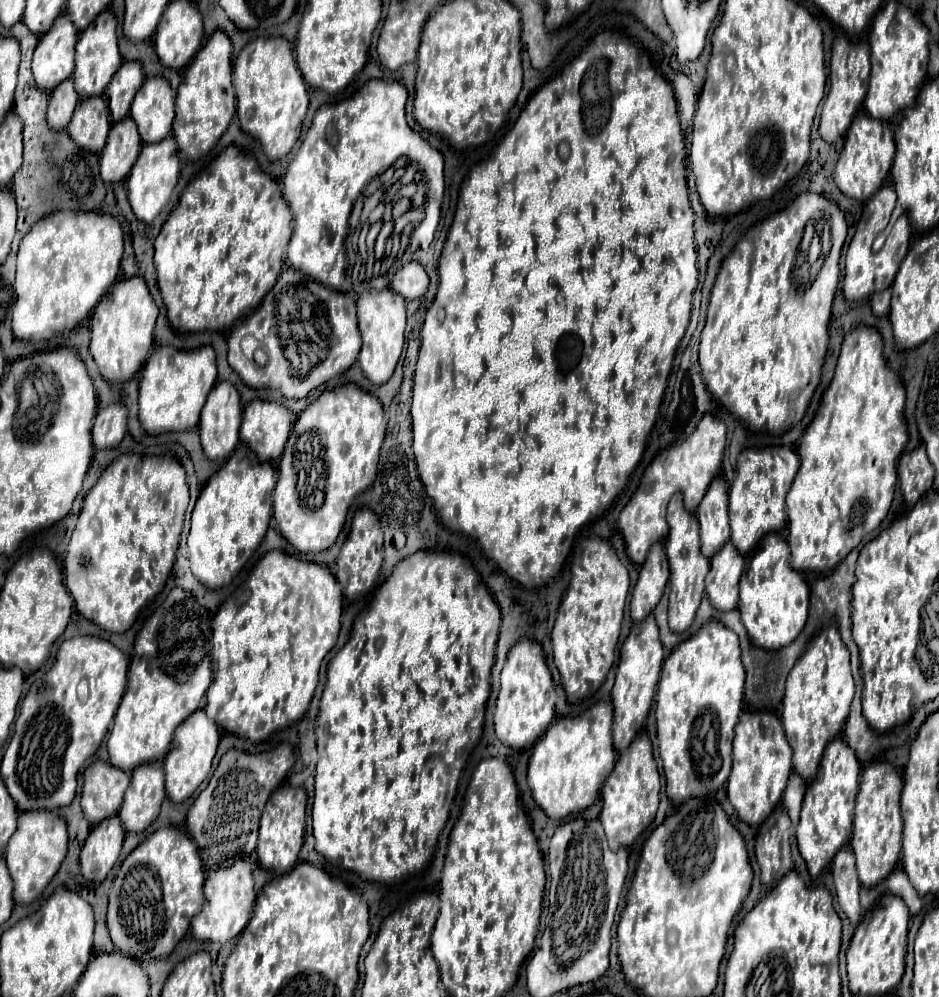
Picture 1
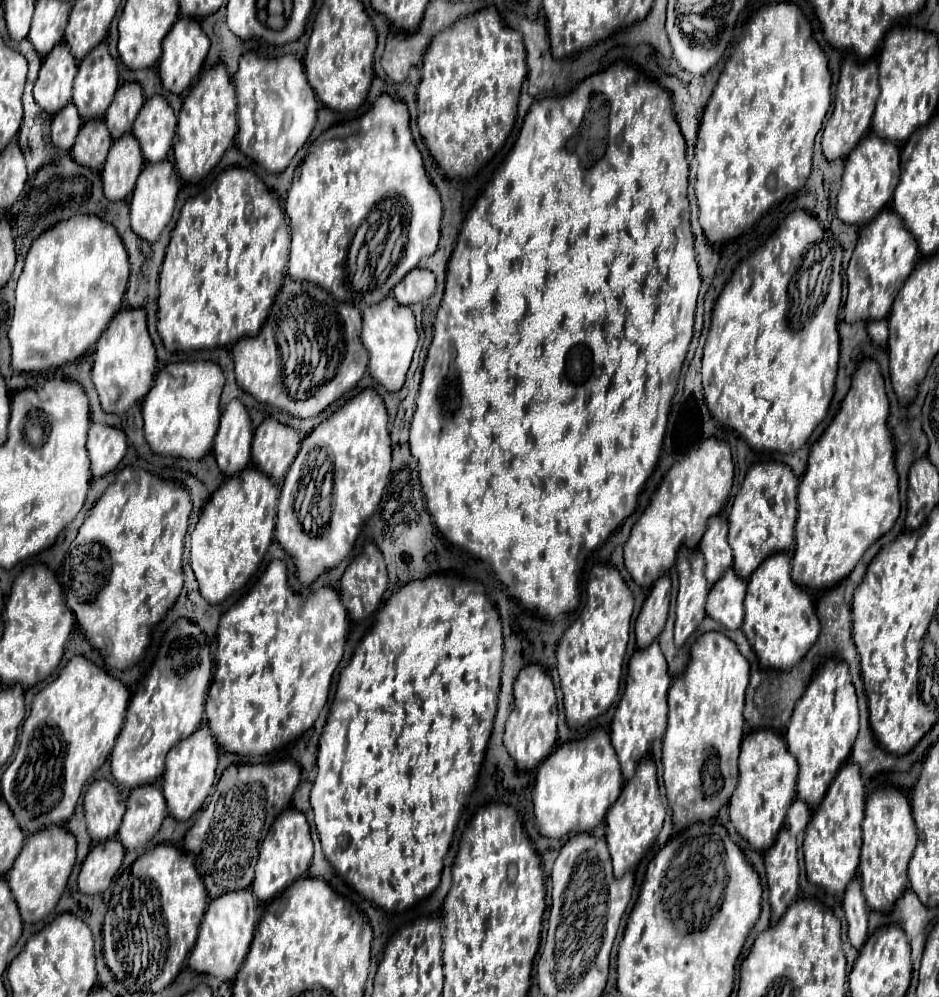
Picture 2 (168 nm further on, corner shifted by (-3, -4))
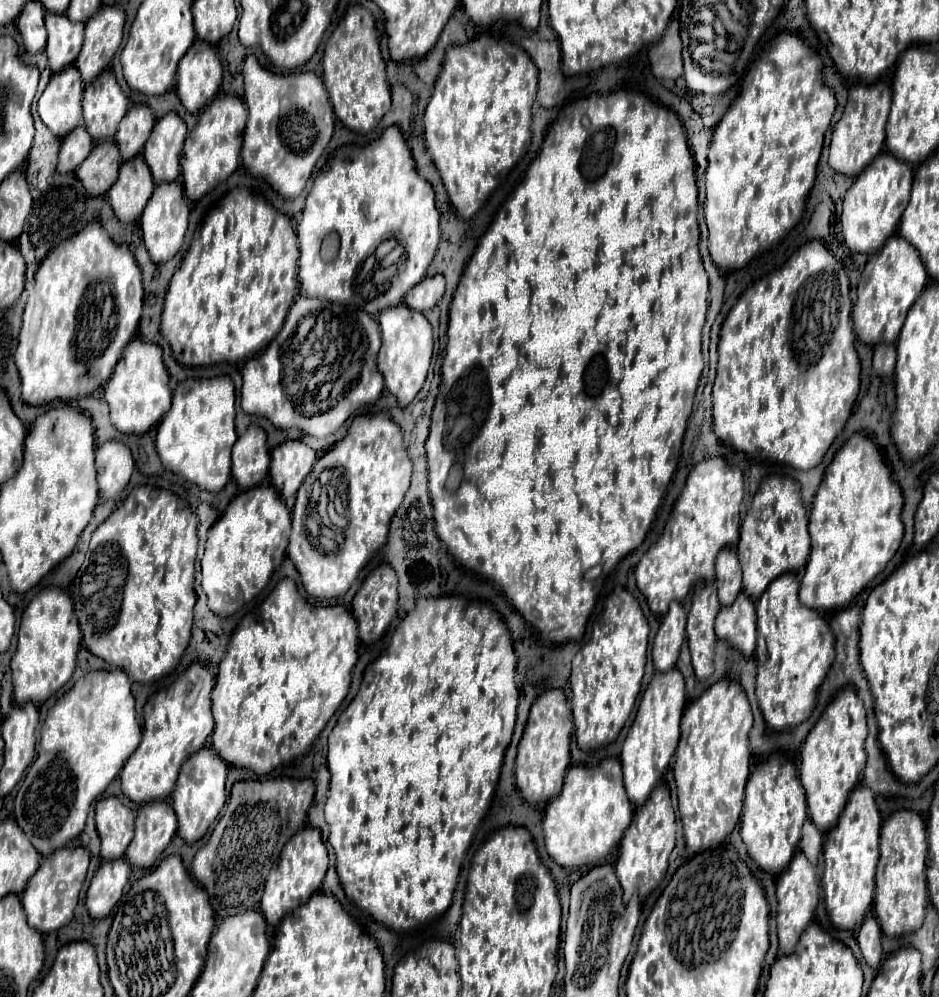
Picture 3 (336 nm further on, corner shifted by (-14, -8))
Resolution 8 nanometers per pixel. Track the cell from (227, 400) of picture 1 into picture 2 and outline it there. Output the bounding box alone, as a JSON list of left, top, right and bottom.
[213,398,253,476]

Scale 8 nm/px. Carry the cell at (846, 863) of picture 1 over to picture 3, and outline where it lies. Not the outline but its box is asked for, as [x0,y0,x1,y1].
[858,916,884,970]

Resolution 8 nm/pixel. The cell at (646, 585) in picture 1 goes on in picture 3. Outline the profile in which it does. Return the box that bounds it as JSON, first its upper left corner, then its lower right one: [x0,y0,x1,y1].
[652,602,686,672]

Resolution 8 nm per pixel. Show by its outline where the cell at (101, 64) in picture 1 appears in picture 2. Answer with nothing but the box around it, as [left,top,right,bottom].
[73,40,119,122]

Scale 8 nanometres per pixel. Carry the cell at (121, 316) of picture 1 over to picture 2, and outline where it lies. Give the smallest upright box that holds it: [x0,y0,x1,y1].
[93,308,157,414]

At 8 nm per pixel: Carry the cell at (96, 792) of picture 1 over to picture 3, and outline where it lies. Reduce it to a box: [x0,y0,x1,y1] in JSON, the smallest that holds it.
[96,798,134,860]

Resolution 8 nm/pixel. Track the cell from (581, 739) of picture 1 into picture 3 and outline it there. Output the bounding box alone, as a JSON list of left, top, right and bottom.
[542,760,634,872]

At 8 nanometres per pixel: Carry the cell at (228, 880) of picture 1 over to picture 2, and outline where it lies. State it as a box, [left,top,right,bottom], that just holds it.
[189,888,259,980]

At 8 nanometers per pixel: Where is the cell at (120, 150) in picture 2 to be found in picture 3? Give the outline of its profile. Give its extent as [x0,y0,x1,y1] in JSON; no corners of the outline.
[108,156,154,224]

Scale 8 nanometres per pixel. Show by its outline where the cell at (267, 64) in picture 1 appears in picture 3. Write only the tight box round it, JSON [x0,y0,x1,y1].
[242,56,334,200]

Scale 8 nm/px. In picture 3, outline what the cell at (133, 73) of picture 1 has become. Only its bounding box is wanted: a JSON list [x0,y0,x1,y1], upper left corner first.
[116,106,156,162]

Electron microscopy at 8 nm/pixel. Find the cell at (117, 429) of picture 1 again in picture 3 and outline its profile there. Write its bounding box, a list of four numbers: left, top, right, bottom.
[96,442,134,502]

